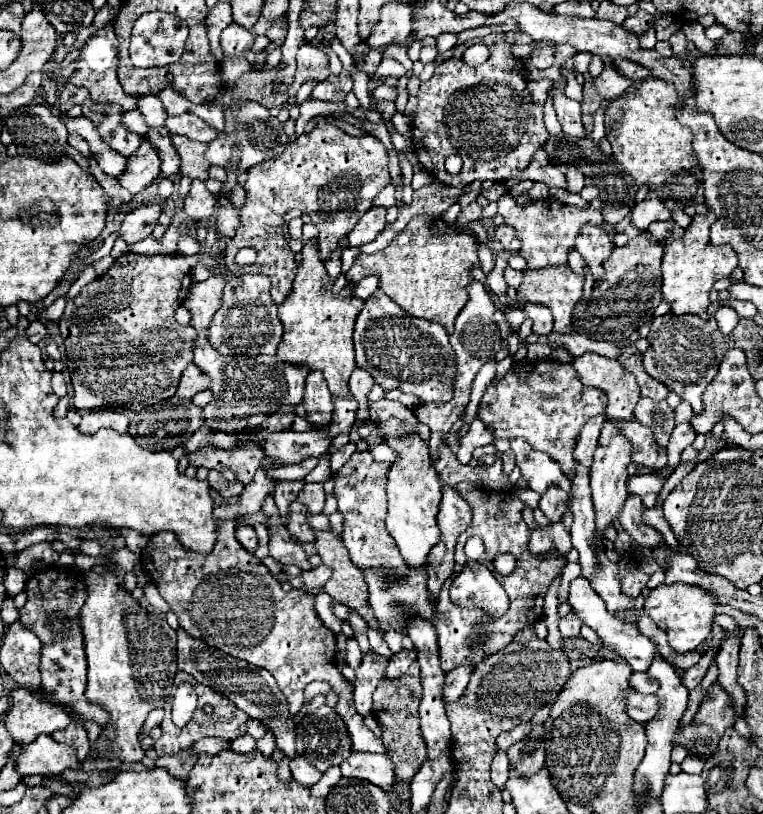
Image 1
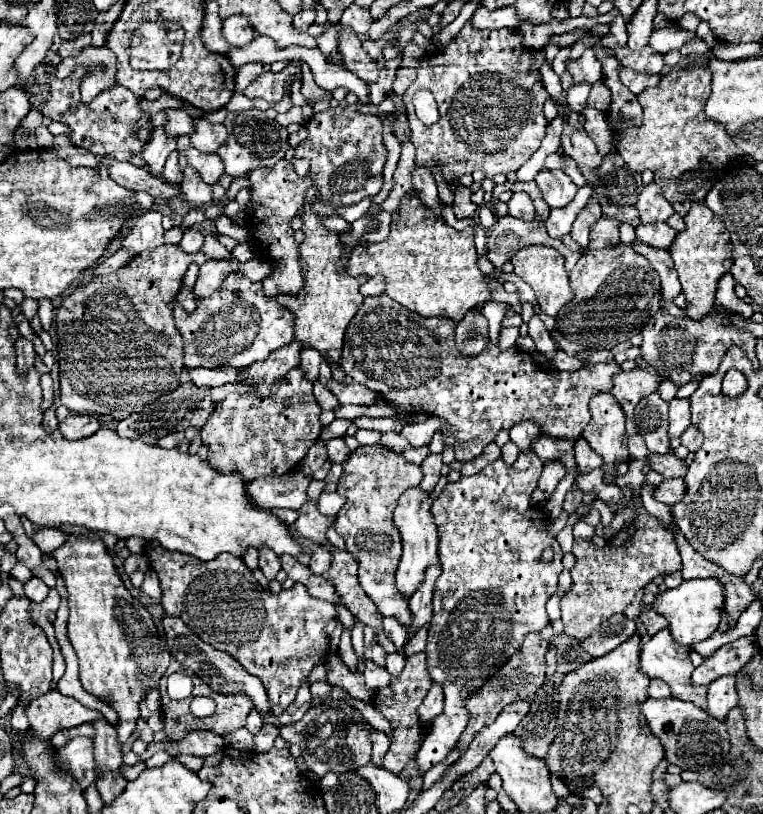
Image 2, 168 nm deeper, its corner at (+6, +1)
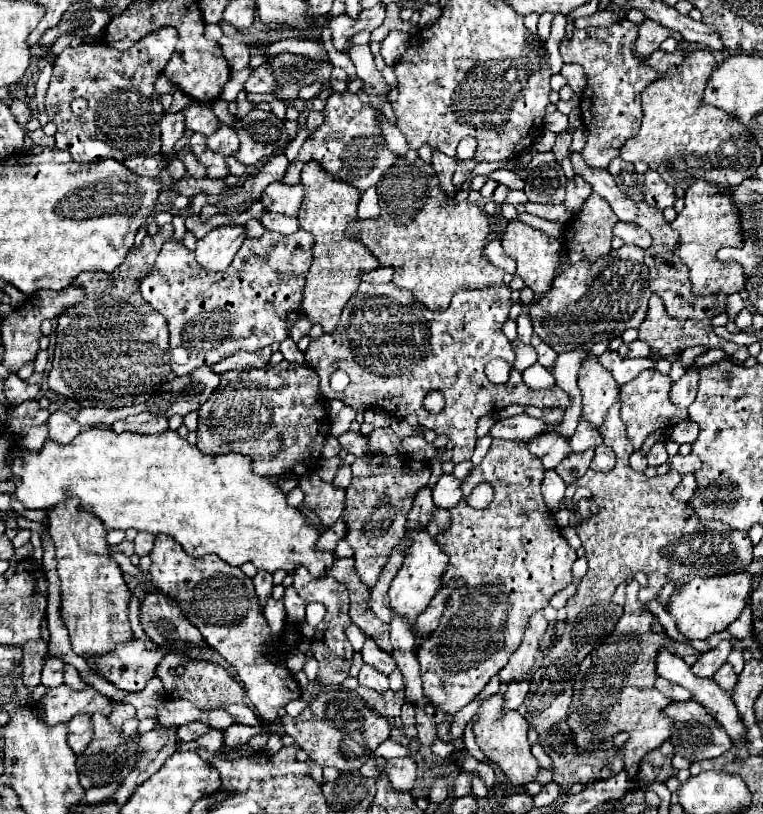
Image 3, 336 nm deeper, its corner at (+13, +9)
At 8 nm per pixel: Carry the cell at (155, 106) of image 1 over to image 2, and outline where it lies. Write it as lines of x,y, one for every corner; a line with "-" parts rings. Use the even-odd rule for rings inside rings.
164,109
164,113
166,113
166,123
164,123
166,133
174,133
174,137
178,137
178,135
190,135
194,131
192,117
188,117
186,111

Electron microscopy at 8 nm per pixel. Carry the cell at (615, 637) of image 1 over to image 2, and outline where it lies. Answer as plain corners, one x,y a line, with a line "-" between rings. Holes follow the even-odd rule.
662,629
656,635
652,635
652,639
646,643
646,647
642,647
642,651
640,651
640,671
646,673
648,677
658,677
658,679
666,681
668,687
672,689
672,697
678,697
682,701
690,701
698,707
706,705
706,687
698,687
690,681
690,675
694,671
694,665
690,661
690,647
678,645
672,639
668,629

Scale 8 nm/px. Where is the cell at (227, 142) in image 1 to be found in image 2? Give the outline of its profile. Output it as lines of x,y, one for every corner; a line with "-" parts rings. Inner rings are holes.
232,111
226,115
224,125
228,129
228,141
218,149
218,157
224,161
224,169
230,177
242,177
256,167
272,167
284,159
288,149
288,131
276,119
268,119
264,111

